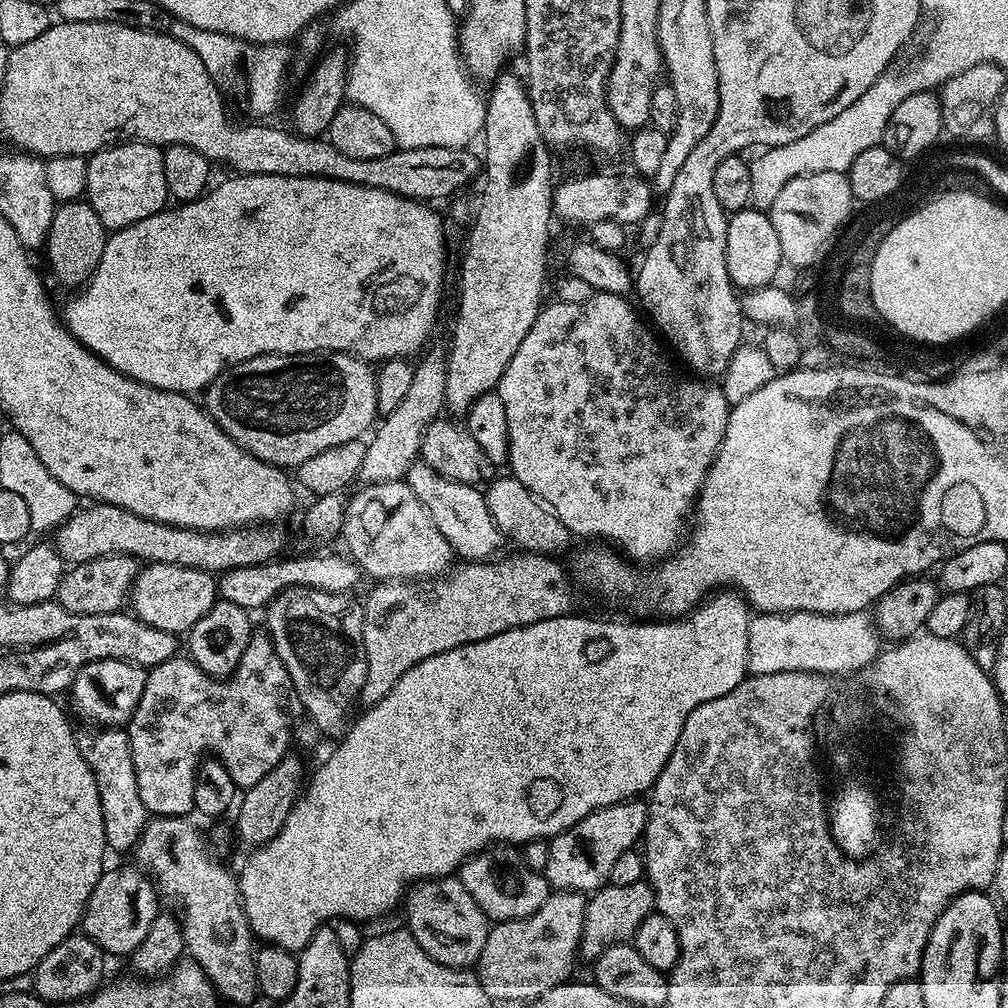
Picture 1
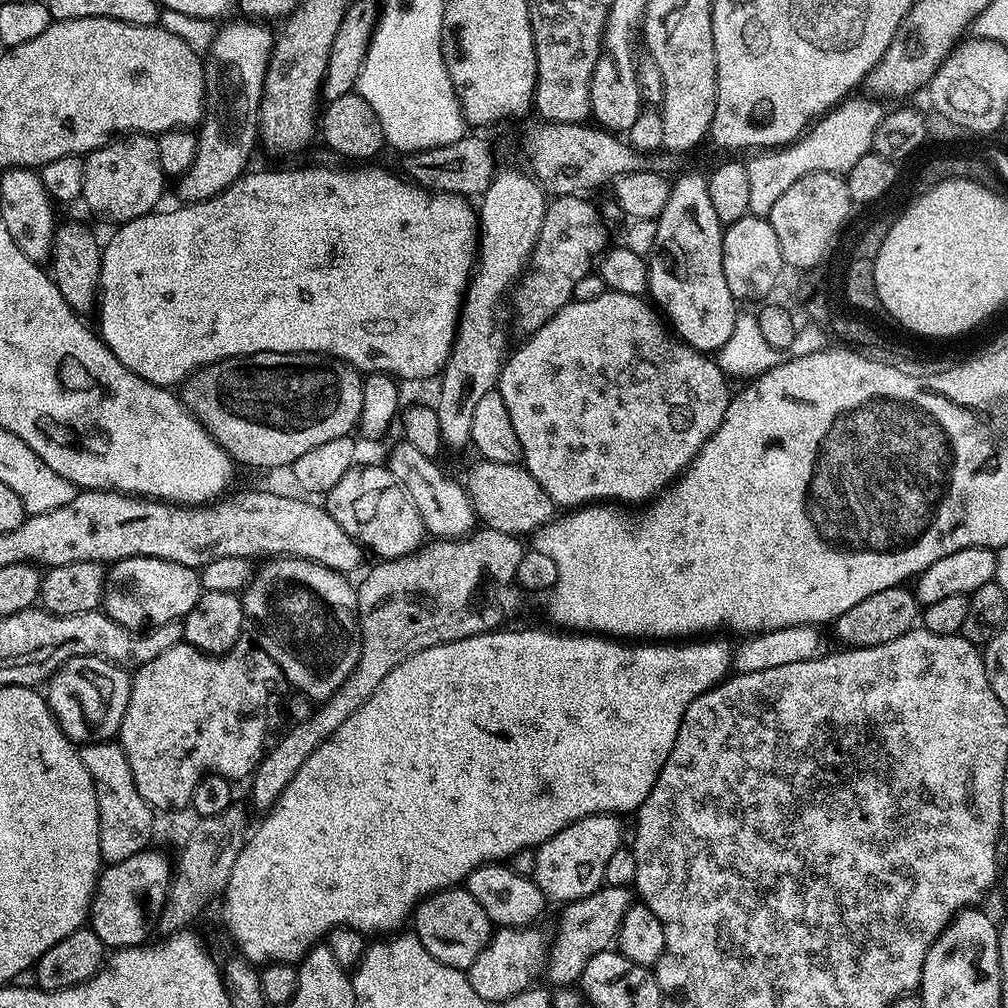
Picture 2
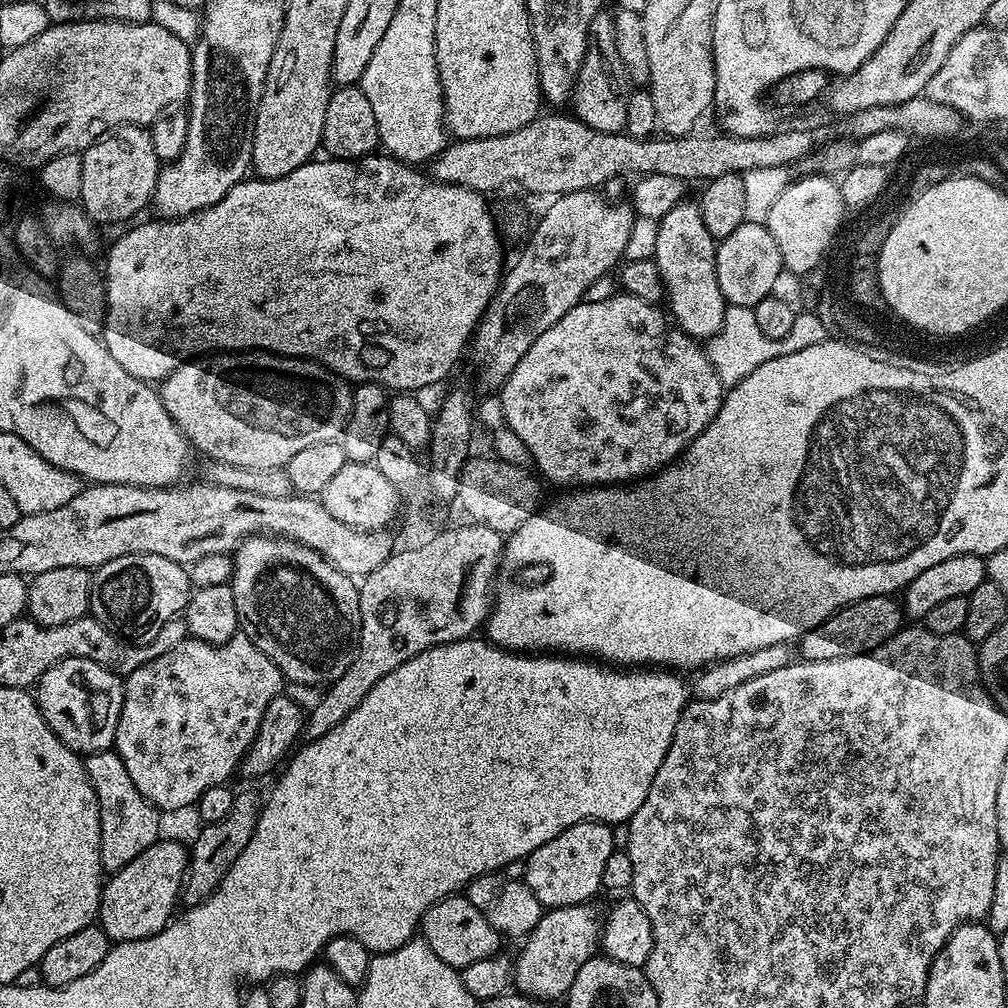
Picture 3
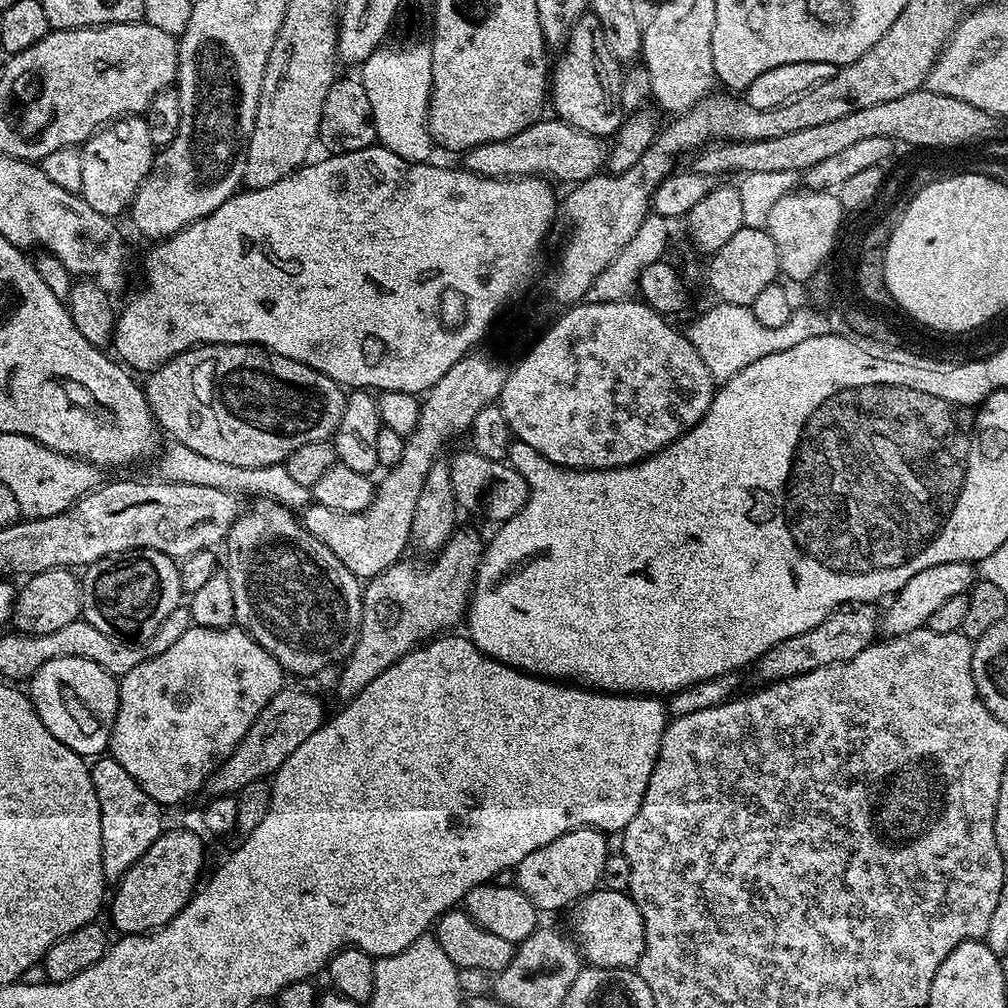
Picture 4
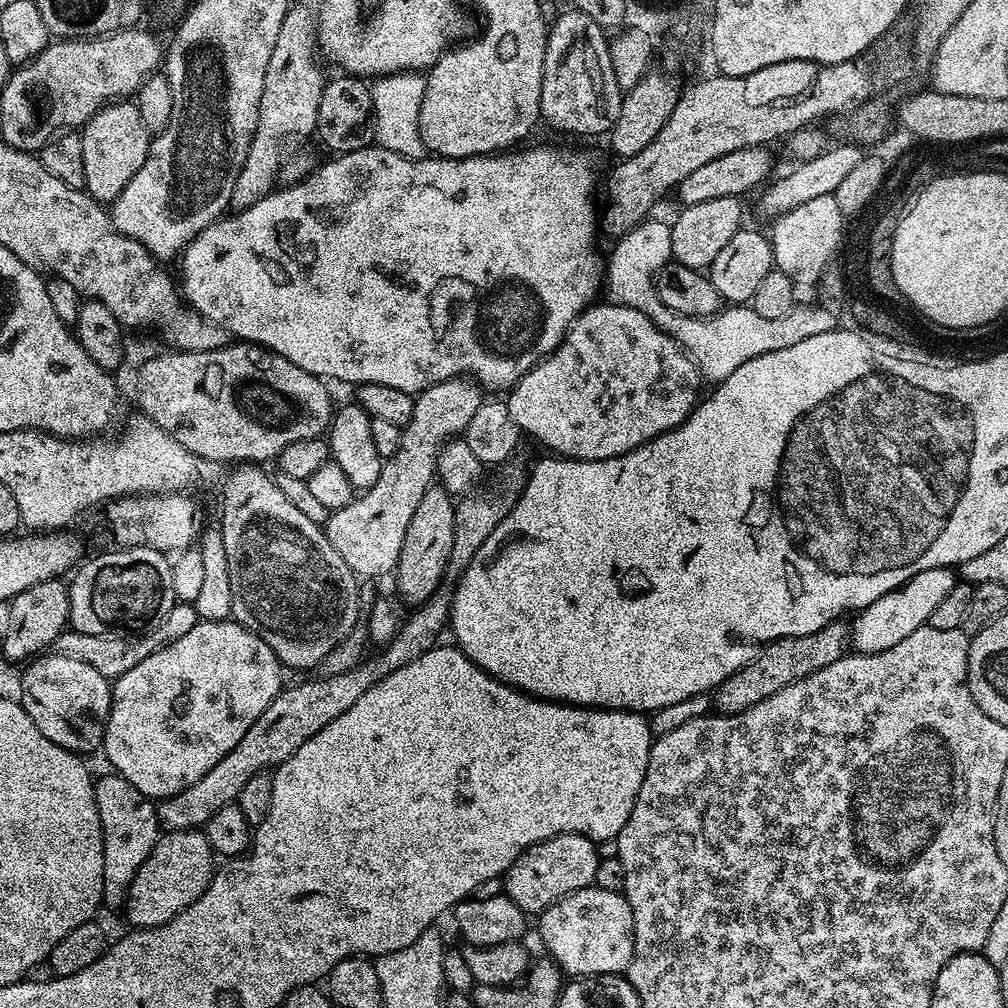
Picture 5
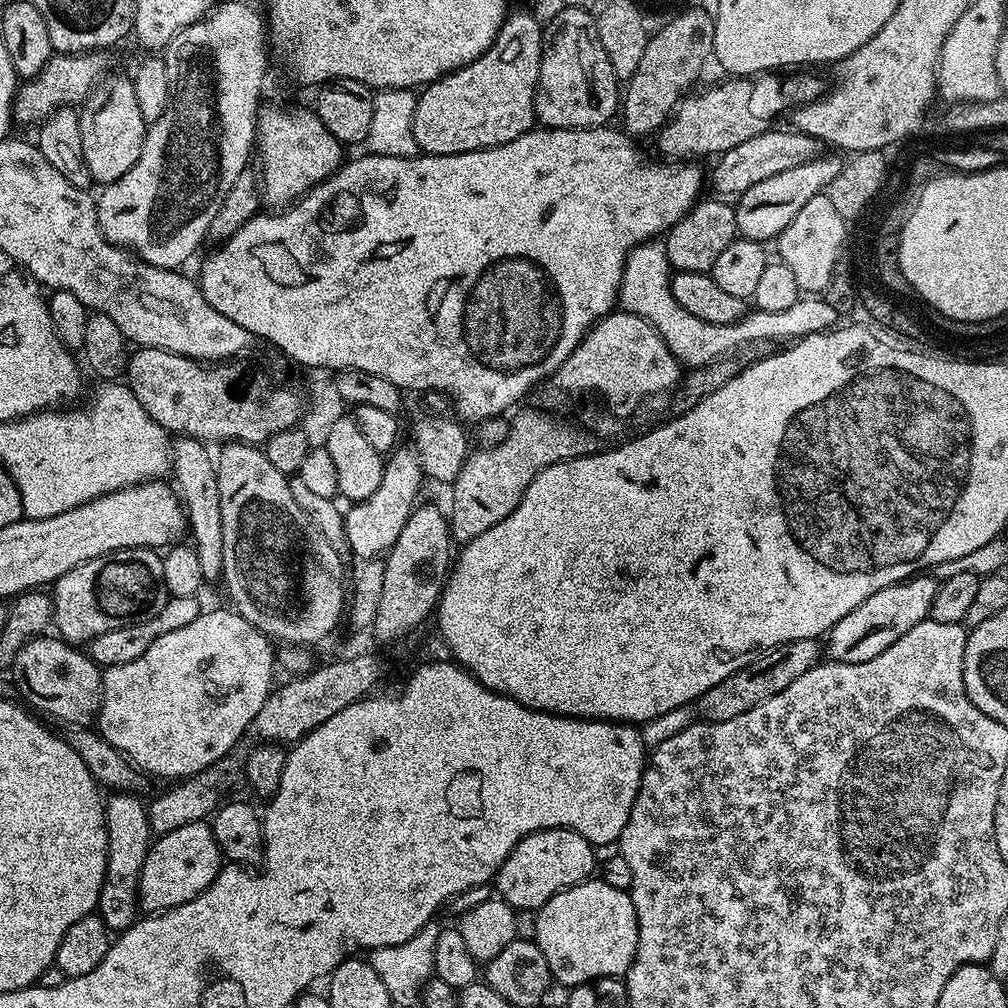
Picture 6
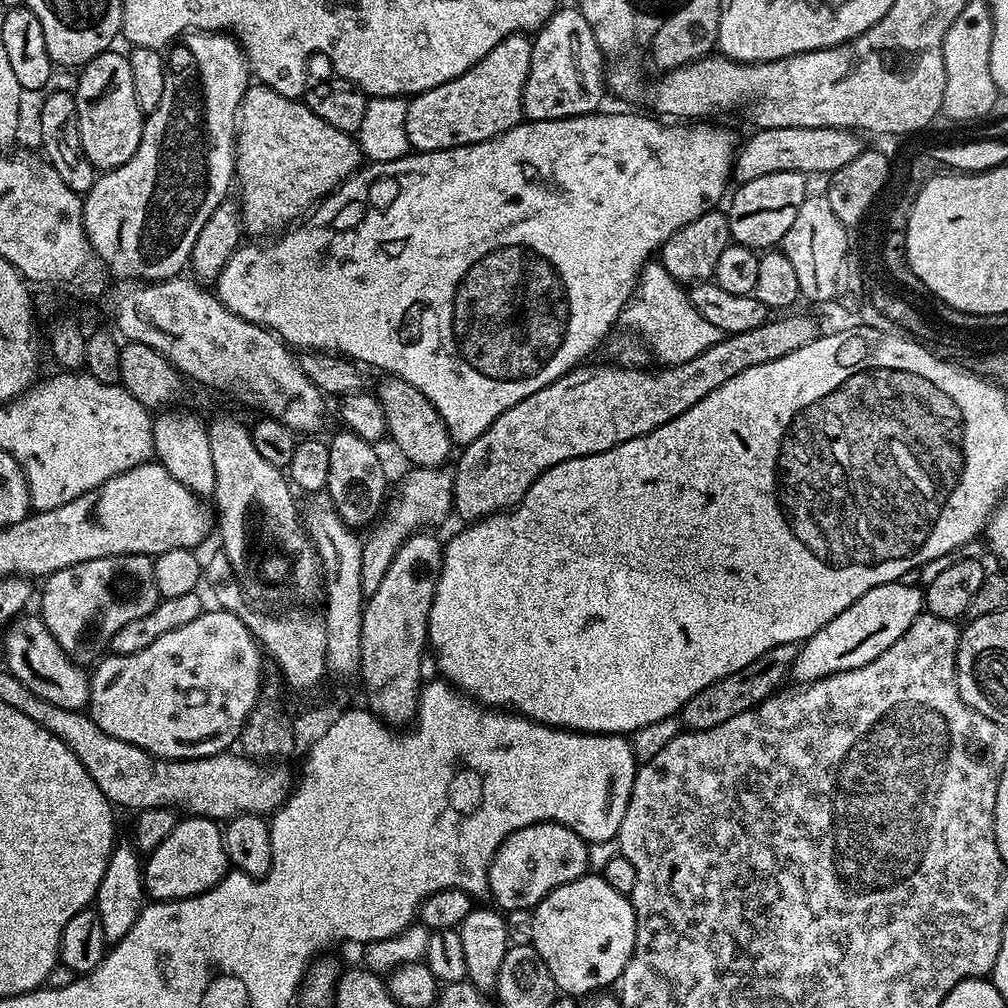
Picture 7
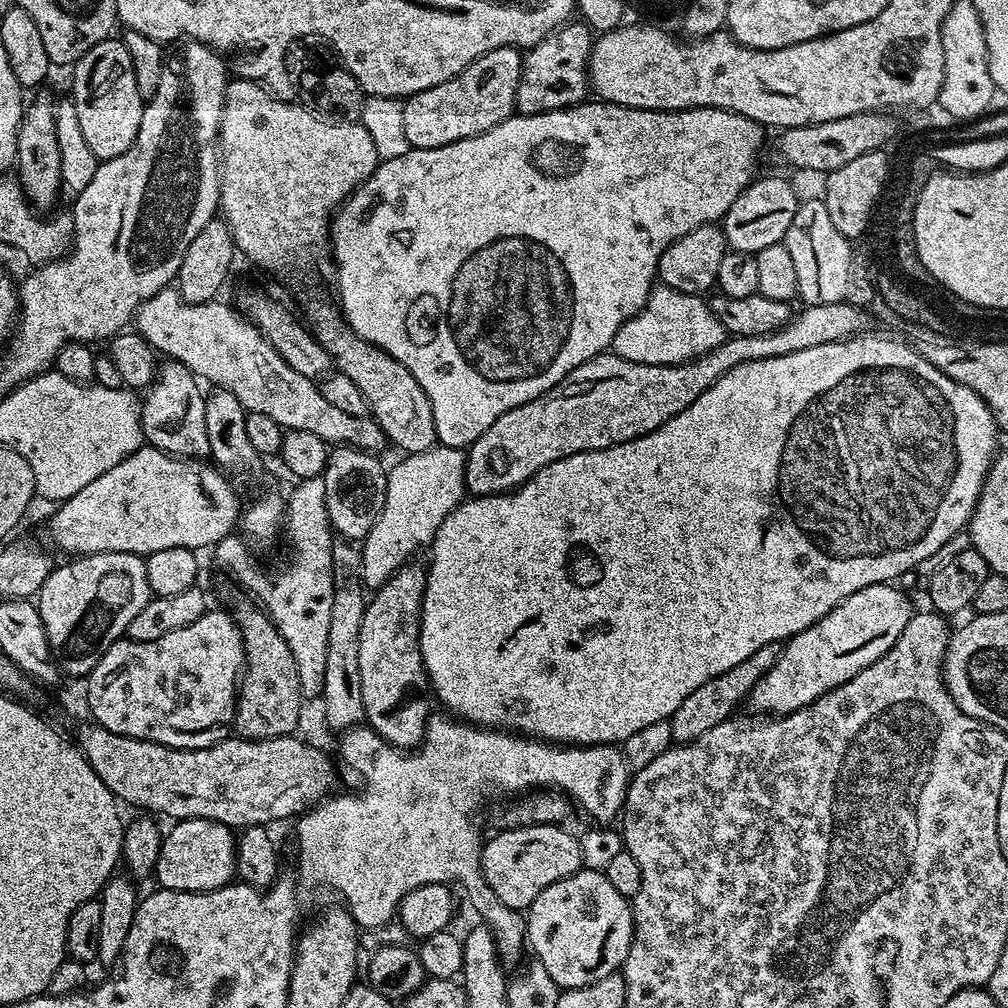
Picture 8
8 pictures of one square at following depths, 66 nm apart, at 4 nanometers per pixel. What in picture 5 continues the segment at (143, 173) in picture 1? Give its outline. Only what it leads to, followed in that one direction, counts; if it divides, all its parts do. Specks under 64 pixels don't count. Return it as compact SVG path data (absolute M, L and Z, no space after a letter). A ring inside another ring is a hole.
M113 102L100 108L79 133L82 142L82 170L84 188L88 195L108 206L126 190L126 182L142 170L150 143L150 134L142 126L142 114L135 103Z

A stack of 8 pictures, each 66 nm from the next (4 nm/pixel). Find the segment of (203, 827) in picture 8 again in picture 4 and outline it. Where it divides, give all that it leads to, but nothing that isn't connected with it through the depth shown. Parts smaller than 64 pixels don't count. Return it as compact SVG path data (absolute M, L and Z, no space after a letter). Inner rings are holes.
M171 830L161 832L154 846L150 846L150 850L146 850L146 854L142 854L142 858L138 858L138 862L134 862L130 870L126 870L124 877L115 885L116 893L113 896L111 893L110 896L113 924L111 927L113 929L116 927L117 933L155 932L157 928L169 924L188 905L201 883L200 871L204 868L204 844L200 841L201 833L197 832L171 832Z

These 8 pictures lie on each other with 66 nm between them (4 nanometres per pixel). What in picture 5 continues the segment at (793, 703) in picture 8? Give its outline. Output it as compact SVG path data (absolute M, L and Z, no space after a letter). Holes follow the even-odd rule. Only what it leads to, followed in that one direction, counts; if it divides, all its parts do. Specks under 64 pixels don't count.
M931 568L922 570L922 574L914 574L900 588L882 594L870 606L859 609L856 622L850 626L850 644L857 653L881 652L890 650L890 646L898 646L902 638L910 638L914 630L927 625L930 614L938 610L938 605L954 590L958 576L952 568Z

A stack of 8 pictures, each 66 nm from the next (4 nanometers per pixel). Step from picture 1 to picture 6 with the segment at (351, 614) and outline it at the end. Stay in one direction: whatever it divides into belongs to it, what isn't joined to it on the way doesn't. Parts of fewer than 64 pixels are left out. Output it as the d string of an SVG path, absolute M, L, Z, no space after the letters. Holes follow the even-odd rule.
M228 442L221 448L224 449L221 450L220 456L218 452L215 461L218 498L222 502L222 546L224 547L222 584L228 587L228 596L232 599L231 607L242 618L246 618L246 622L250 622L250 626L254 626L262 635L267 636L269 641L277 642L276 640L281 640L280 644L284 646L311 646L310 644L322 643L339 626L340 620L342 624L346 616L346 580L344 584L344 564L340 561L341 553L333 548L332 543L326 538L322 538L322 534L308 519L308 515L304 513L302 506L298 506L298 502L294 502L294 494L288 485L289 477L282 475L270 463L270 458L264 456L259 447Z

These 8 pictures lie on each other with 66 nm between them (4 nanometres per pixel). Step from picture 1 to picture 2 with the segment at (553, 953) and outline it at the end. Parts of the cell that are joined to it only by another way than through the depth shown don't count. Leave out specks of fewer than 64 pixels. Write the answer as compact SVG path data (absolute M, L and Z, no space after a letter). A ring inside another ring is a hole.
M540 926L521 928L518 934L500 935L489 940L482 954L478 954L478 958L474 958L474 962L466 969L470 986L474 986L478 998L490 1006L499 1006L525 988L533 987L534 982L539 981L536 980L539 976L541 979L548 962L550 936Z

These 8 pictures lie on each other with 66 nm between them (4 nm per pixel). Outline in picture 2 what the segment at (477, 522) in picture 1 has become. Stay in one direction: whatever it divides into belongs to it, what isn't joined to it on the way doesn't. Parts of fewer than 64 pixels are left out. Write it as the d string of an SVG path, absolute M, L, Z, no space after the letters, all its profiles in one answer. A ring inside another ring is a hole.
M400 442L386 461L386 467L414 502L429 535L434 534L437 539L463 539L472 534L478 522L472 500L467 489L446 476L436 463L433 457L421 454L416 447Z

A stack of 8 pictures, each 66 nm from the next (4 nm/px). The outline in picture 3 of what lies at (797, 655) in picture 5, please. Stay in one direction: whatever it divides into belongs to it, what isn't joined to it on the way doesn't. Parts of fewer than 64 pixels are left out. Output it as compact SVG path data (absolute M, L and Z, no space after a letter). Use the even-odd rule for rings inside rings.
M895 595L871 596L855 600L853 604L839 608L817 628L809 628L803 636L799 637L799 659L810 662L830 662L830 658L850 658L863 652L873 652L887 642L895 632L899 632L905 620L906 613L901 601Z

